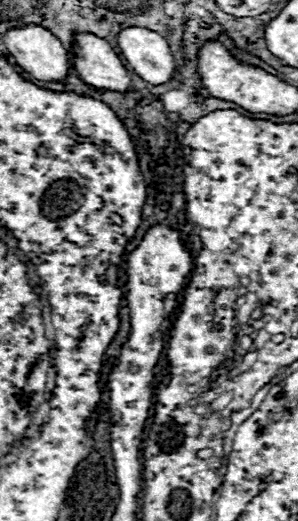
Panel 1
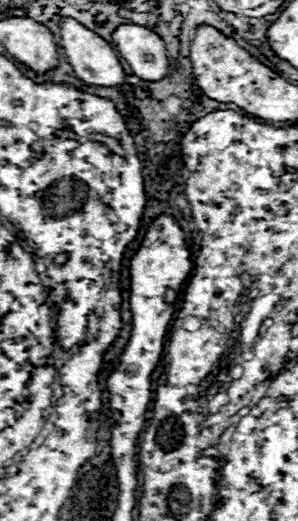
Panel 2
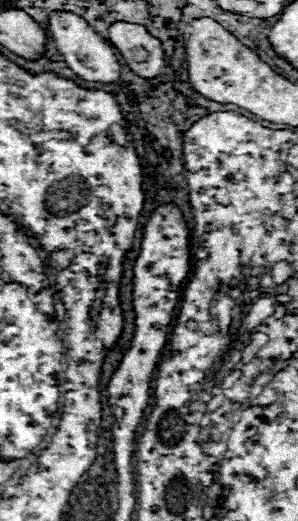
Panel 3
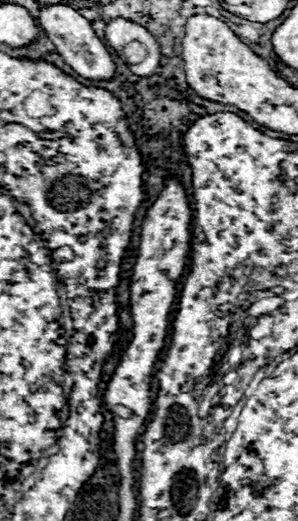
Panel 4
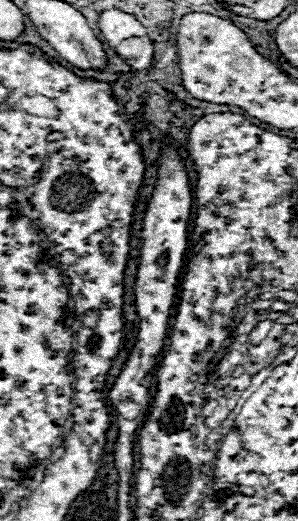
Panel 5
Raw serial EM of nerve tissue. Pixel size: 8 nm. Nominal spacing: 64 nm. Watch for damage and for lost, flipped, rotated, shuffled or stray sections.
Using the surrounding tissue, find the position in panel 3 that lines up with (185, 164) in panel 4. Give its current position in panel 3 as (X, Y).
(184, 167)

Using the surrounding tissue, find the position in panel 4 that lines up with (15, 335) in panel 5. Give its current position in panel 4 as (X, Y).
(15, 330)

